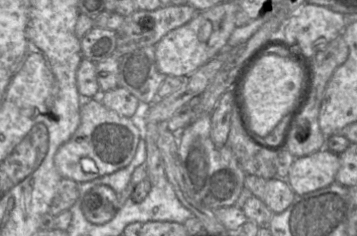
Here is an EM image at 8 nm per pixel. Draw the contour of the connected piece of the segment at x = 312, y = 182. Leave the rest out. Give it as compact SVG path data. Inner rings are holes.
M321 149L296 158L290 167L287 183L296 195L311 193L336 182L339 168L339 154Z

